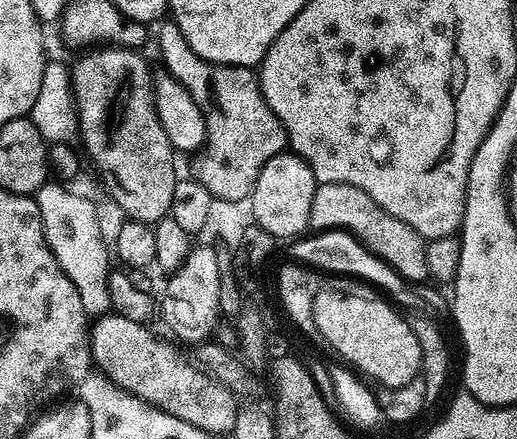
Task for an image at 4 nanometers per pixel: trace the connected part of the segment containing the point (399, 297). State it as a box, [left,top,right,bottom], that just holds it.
[291,230,449,311]

